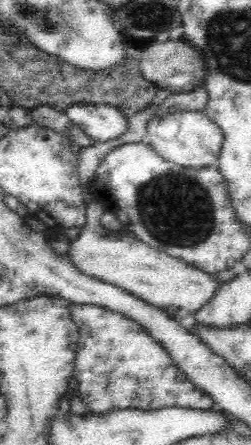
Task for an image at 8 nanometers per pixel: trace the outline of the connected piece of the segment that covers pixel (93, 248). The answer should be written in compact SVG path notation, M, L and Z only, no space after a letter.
M101 200L89 204L87 222L83 224L79 235L69 242L67 254L81 273L118 286L147 304L160 308L177 321L194 315L213 298L221 284L215 275L179 260L176 252L160 252L125 230L109 232L99 221L99 216L104 213L99 210L99 204Z

